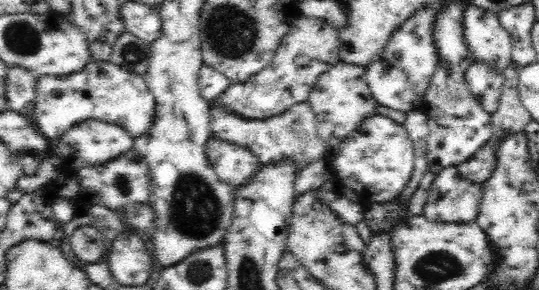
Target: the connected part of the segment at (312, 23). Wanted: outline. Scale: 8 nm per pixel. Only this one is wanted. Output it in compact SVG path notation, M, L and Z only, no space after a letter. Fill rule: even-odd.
M300 16L291 24L288 34L284 35L280 46L277 48L275 57L266 68L251 75L247 82L232 83L224 96L216 98L210 104L216 103L216 105L220 105L220 107L224 107L246 119L263 120L278 116L290 110L296 104L309 103L312 90L315 90L320 75L326 74L338 62L340 62L339 29L325 18Z

